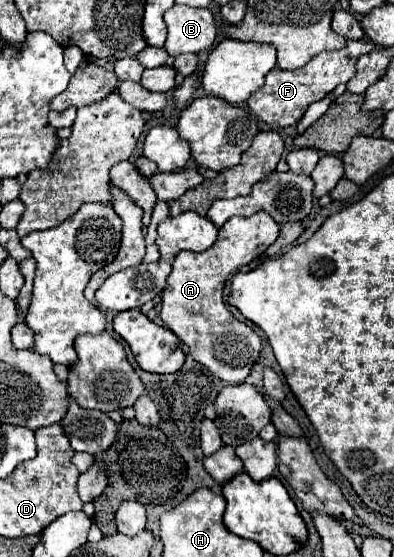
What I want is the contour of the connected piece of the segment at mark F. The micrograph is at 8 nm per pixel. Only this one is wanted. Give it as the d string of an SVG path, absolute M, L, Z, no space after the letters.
M362 38L362 40L348 40L348 44L342 50L322 52L316 58L312 58L304 68L298 70L280 70L274 68L270 74L266 74L266 84L248 98L248 108L258 116L258 120L274 126L274 128L290 128L300 122L306 108L328 96L338 84L346 84L356 74L356 62L362 54L370 54L376 46Z

